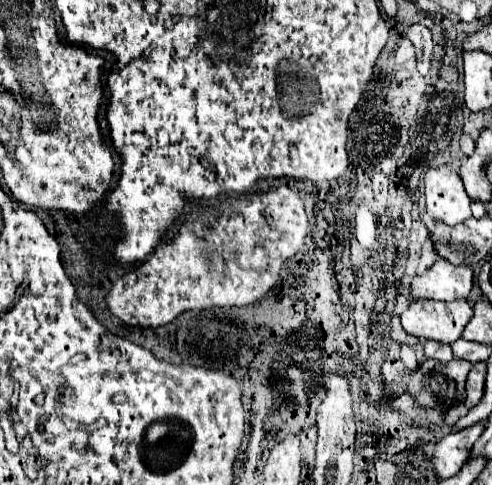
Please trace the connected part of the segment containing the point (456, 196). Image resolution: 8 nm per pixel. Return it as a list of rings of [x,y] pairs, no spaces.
[[[450,164],[430,166],[424,174],[426,210],[432,218],[440,218],[454,226],[472,216],[470,198],[464,190],[462,178]]]

